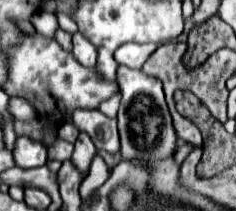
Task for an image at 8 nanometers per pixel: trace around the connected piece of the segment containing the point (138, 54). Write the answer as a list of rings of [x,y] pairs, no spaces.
[[[117,48],[115,50],[115,60],[123,66],[129,68],[141,68],[145,64],[145,60],[149,58],[149,48]]]

